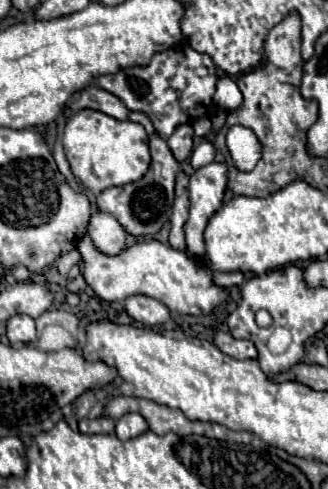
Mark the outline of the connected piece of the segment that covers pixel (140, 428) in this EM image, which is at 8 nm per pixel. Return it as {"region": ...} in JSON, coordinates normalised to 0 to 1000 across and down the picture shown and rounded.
{"region":[[[381,847],[357,859],[357,875],[351,875],[351,888],[363,900],[399,900],[424,888],[436,888],[448,879],[448,863],[430,847]]]}

